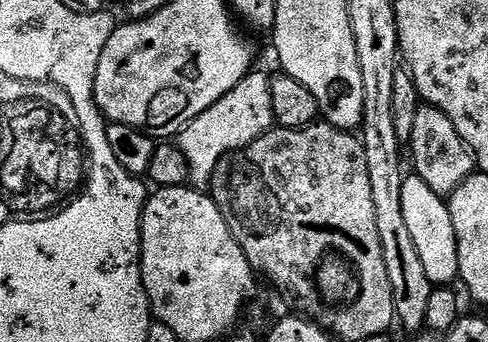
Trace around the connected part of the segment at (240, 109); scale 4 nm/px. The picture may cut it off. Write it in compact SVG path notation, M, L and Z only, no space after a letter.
M252 70L246 78L237 82L225 98L213 102L209 110L205 110L197 118L193 118L183 127L177 136L177 147L187 159L187 178L192 188L207 190L211 187L211 179L217 166L231 152L240 152L245 146L257 142L275 124L273 114L273 98L269 94L271 76L268 73Z

